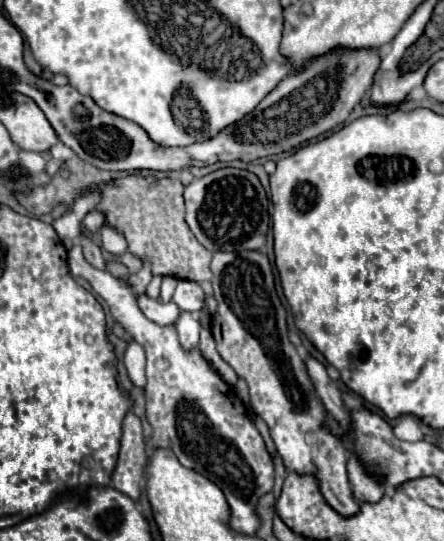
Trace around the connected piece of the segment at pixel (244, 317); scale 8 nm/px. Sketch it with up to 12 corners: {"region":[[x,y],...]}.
{"region":[[215,252],[211,334],[289,470],[343,516],[343,438],[289,342],[267,256]]}

